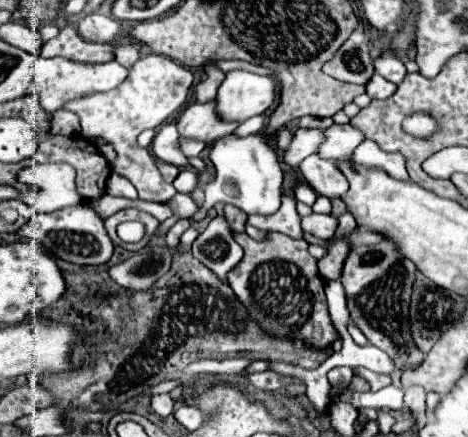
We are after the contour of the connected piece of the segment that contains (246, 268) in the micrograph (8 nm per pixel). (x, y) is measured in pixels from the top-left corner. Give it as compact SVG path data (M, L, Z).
M271 231L265 241L255 241L247 233L237 233L235 239L245 255L237 267L227 273L227 283L237 299L251 311L253 319L259 319L263 329L271 335L291 335L291 339L303 339L317 349L327 349L339 333L331 323L323 279L317 273L317 259L307 251L309 243L275 231Z

